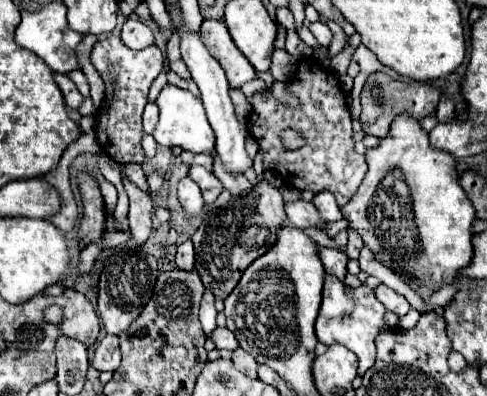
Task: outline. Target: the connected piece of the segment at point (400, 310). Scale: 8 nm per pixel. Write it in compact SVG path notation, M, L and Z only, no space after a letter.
M377 285L377 289L375 289L375 297L387 307L387 311L393 311L393 313L397 313L399 317L401 315L405 315L411 307L409 307L409 301L403 297L403 295L399 295L397 291L393 291L393 289L389 289L387 285Z

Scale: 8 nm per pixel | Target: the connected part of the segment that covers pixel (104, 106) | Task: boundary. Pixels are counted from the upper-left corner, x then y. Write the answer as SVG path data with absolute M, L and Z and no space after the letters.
M105 37L95 43L91 51L91 63L105 81L105 99L97 111L95 133L101 147L118 164L143 163L145 153L141 149L141 115L147 103L147 93L155 77L163 69L163 53L157 45L149 45L141 51L129 49L119 37Z

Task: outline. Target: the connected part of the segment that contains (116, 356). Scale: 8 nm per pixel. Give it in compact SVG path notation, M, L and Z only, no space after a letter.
M105 335L105 339L95 349L91 365L97 371L115 371L119 367L119 361L121 361L119 339L115 335Z

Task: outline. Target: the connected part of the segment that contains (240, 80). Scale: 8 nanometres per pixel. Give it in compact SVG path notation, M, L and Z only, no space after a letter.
M205 19L201 25L201 35L205 37L205 45L207 45L209 53L221 63L221 67L229 79L229 85L233 89L241 89L243 83L257 79L257 71L237 49L237 45L233 43L223 21Z

